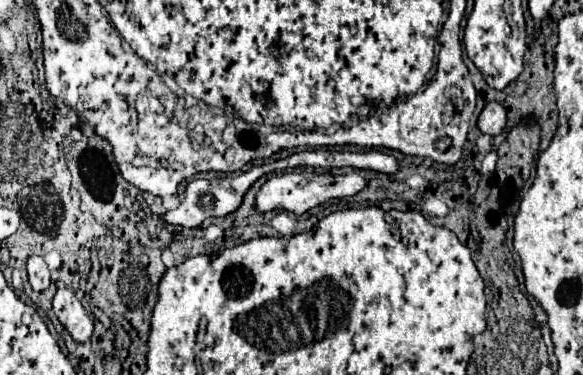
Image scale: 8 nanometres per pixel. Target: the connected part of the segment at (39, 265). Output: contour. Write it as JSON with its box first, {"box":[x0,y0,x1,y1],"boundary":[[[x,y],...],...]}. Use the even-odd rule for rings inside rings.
{"box":[27,256,49,292],"boundary":[[[31,256],[27,260],[27,274],[35,292],[43,292],[49,288],[49,268],[41,256]]]}

